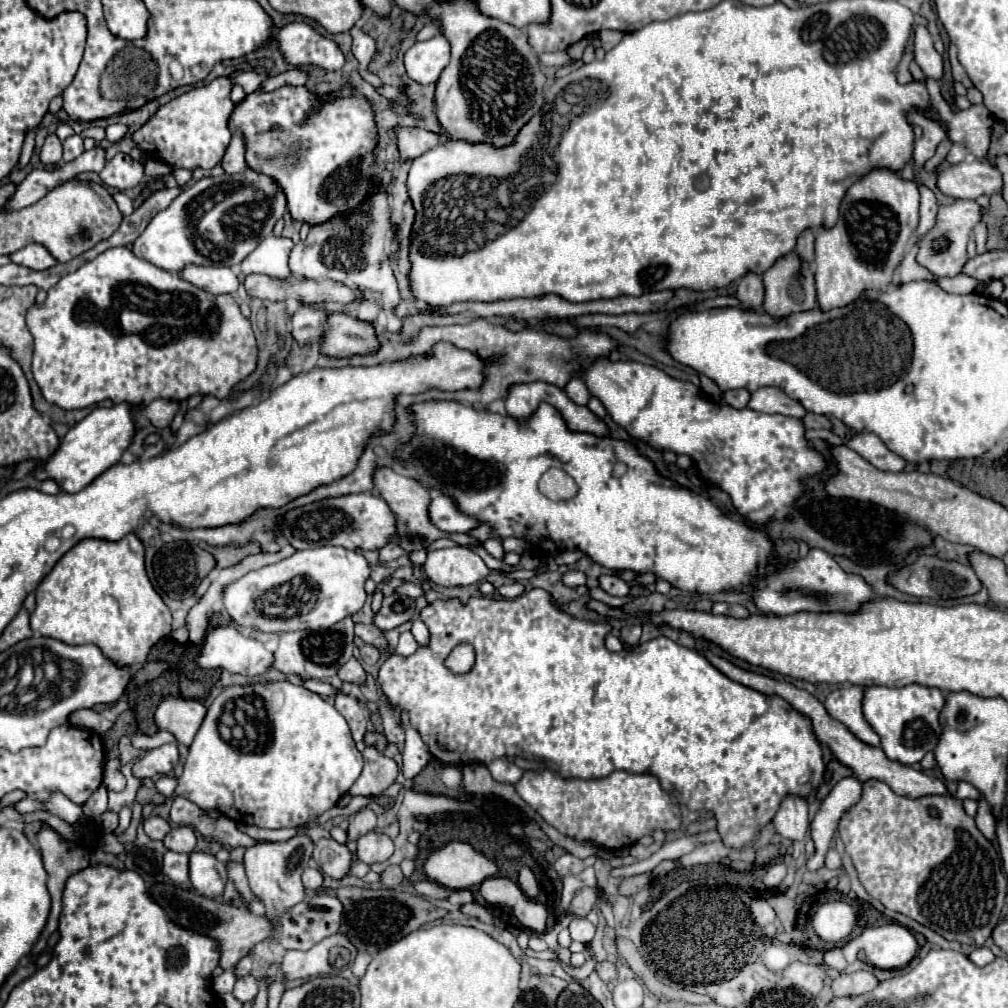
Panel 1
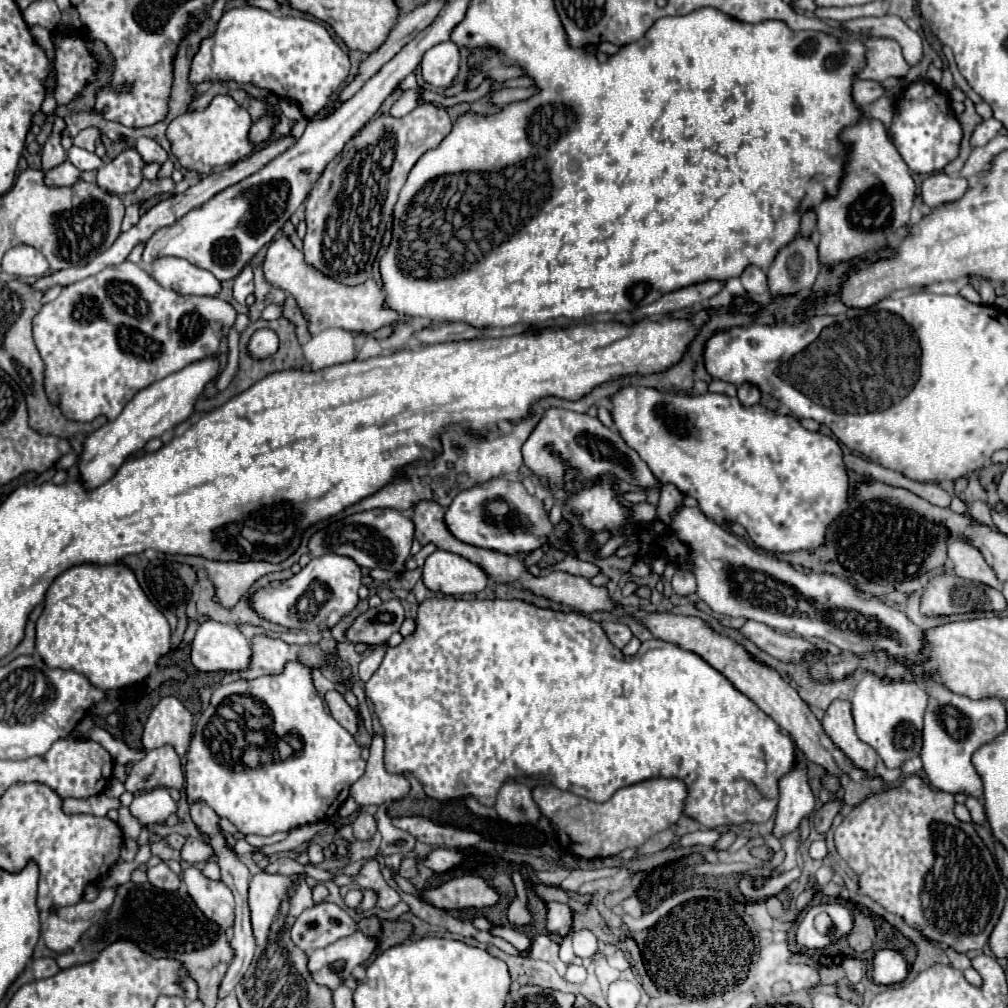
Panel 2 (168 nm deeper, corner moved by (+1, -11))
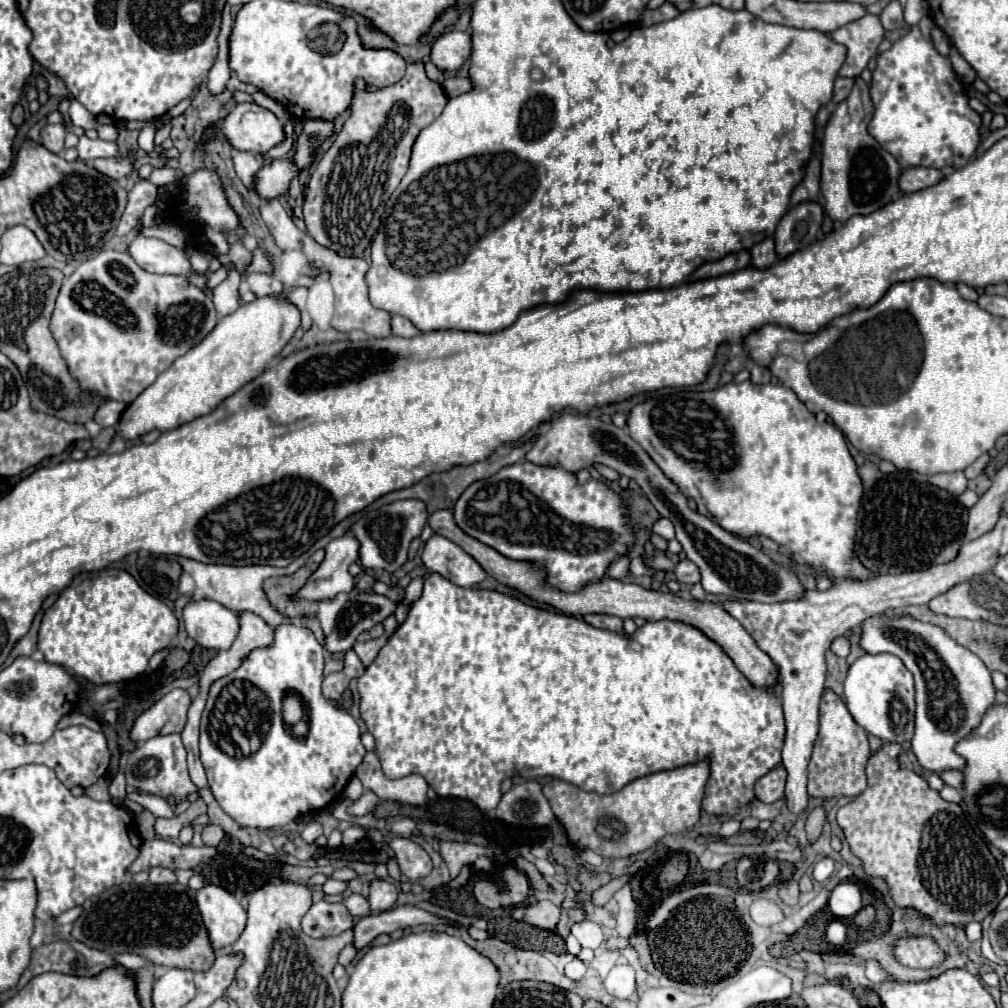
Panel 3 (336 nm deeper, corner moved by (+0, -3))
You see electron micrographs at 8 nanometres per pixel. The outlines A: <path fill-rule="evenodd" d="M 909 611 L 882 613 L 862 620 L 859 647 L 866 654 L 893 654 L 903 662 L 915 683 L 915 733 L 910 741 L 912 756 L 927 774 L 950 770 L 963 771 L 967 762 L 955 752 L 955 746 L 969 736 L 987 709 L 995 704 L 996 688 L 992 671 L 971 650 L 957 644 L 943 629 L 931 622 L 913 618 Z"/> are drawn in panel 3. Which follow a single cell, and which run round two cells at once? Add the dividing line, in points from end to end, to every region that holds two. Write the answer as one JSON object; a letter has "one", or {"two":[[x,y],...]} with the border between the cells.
{"A":"one"}

